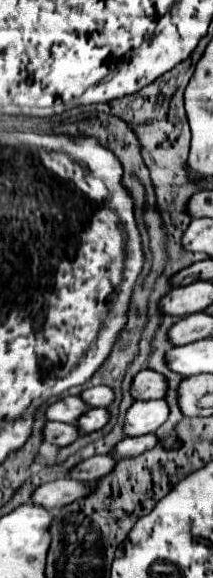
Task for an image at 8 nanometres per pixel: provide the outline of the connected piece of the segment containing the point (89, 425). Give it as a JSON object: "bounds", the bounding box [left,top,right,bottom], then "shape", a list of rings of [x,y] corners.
{"bounds":[78,407,110,433],"shape":[[[92,407],[92,409],[88,409],[88,411],[80,417],[78,427],[80,427],[84,433],[90,433],[90,431],[102,429],[108,421],[110,421],[108,409],[94,409],[94,407]]]}

